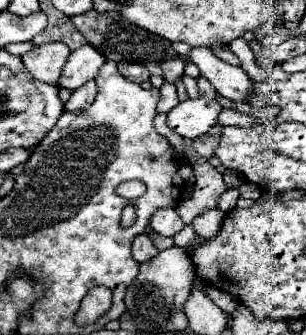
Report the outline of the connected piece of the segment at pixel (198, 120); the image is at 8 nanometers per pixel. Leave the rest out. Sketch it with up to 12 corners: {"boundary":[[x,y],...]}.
{"boundary":[[199,77],[201,97],[167,113],[167,125],[183,139],[205,135],[221,105],[215,87]]}

